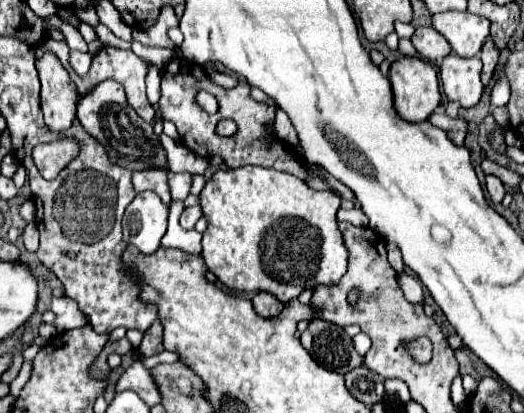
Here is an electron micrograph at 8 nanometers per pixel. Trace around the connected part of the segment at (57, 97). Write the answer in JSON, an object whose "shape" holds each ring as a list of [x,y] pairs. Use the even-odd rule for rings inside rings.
{"shape":[[[45,52],[35,66],[41,80],[41,108],[45,124],[55,132],[63,132],[75,120],[75,100],[79,98],[79,92],[55,54]]]}

